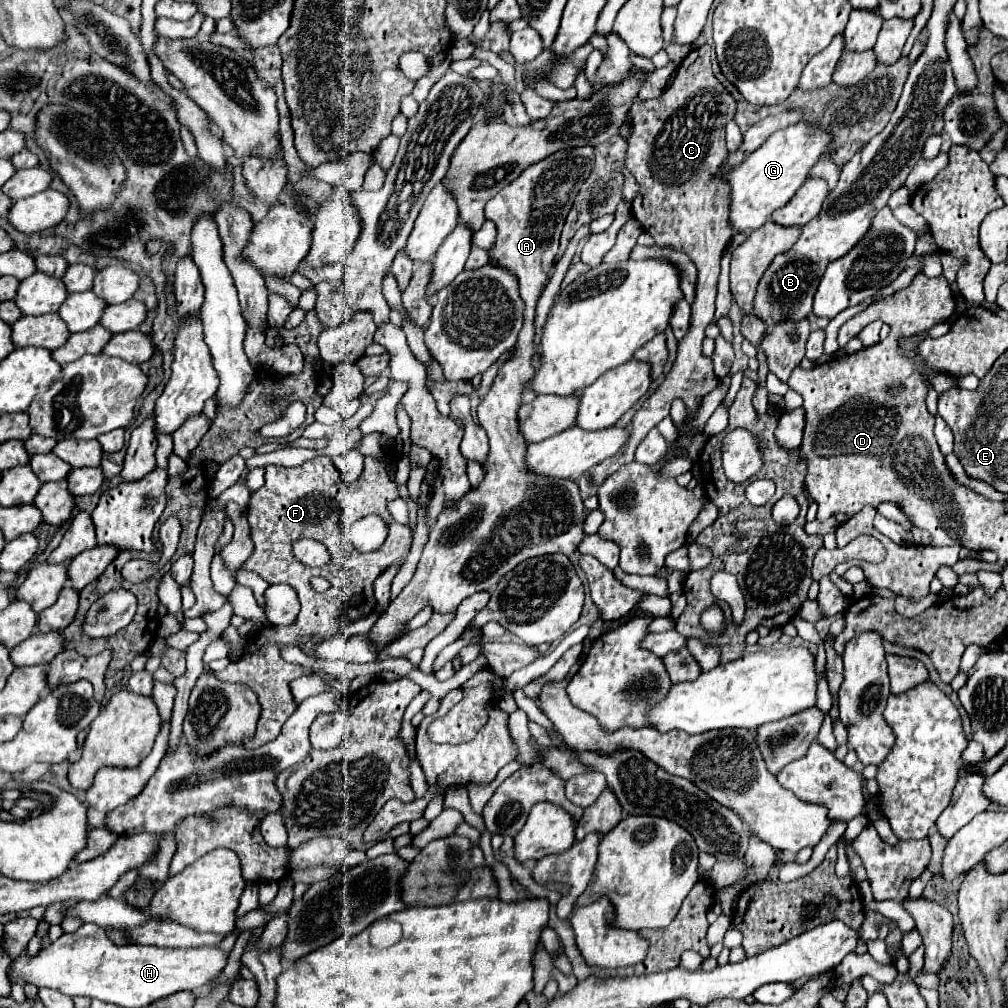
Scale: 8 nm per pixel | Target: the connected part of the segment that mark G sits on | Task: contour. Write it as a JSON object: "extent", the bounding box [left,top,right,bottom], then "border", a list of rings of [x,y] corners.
{"extent":[725,121,831,231],"border":[[[803,121],[777,131],[771,135],[757,151],[753,151],[739,167],[731,169],[725,175],[725,181],[731,189],[729,193],[729,225],[733,231],[755,231],[763,227],[771,213],[783,207],[803,185],[809,169],[817,163],[823,149],[829,145],[831,135],[819,127],[803,125]]]}

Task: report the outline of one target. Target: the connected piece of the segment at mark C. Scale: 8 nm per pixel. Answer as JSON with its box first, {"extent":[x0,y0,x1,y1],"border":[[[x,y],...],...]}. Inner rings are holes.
{"extent":[591,45,735,485],"border":[[[709,45],[693,49],[683,63],[677,69],[675,81],[663,91],[661,97],[649,99],[649,101],[635,101],[633,107],[629,109],[629,125],[631,133],[627,137],[629,149],[627,149],[627,159],[625,165],[633,173],[639,193],[633,199],[633,215],[635,219],[643,225],[645,231],[651,233],[657,245],[673,245],[677,251],[683,251],[689,255],[689,259],[697,267],[697,285],[695,285],[695,301],[691,305],[691,323],[689,331],[677,345],[677,359],[671,367],[671,371],[665,375],[663,383],[643,401],[643,405],[637,409],[629,423],[629,439],[625,445],[609,459],[599,463],[597,467],[591,469],[591,483],[601,485],[611,473],[615,473],[621,465],[631,463],[635,449],[639,441],[661,421],[669,415],[671,401],[681,397],[687,405],[687,411],[695,409],[699,399],[705,397],[711,389],[717,385],[717,377],[713,375],[711,369],[711,359],[701,355],[701,341],[705,337],[705,327],[713,321],[715,313],[715,295],[717,295],[717,277],[719,277],[719,263],[723,257],[723,251],[727,249],[733,233],[727,229],[727,189],[723,189],[723,177],[713,177],[721,171],[723,161],[727,159],[729,151],[725,147],[725,125],[735,117],[735,99],[729,95],[729,91],[715,79],[711,71],[711,61],[709,61]]]}

